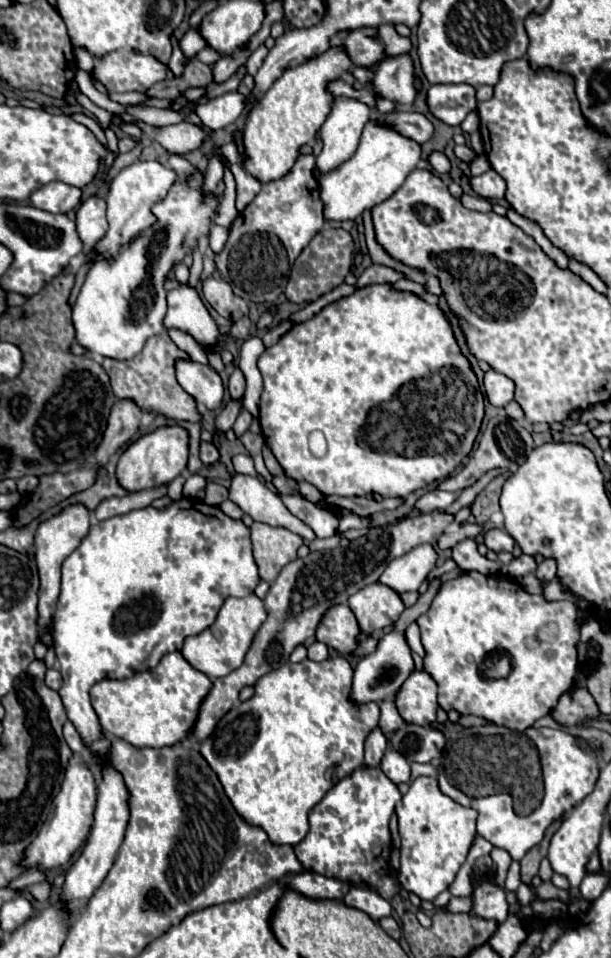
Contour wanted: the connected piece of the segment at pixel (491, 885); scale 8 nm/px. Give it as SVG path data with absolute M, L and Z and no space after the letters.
M493 872L475 874L475 886L471 892L471 900L473 900L473 908L469 914L475 918L497 920L501 924L509 916L509 904L507 904L505 888L495 884Z

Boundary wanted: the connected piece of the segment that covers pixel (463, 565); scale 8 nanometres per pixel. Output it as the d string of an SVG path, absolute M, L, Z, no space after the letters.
M471 538L459 542L453 548L453 560L457 562L457 566L461 570L477 570L481 574L495 574L495 572L499 572L499 564L497 562L489 562L485 556L481 556L477 552L475 540L471 540Z

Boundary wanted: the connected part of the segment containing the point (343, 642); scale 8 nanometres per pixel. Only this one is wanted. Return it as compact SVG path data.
M347 604L331 606L323 614L315 630L317 642L323 642L335 648L341 654L351 654L357 648L357 642L355 642L357 634L359 634L359 624Z

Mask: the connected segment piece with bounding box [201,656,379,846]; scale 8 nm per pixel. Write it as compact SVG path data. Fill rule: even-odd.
M337 656L337 658L327 658L327 660L323 660L323 662L313 662L313 660L309 660L309 658L305 658L305 660L299 662L299 664L287 662L287 664L283 664L281 668L271 670L269 674L261 676L261 680L257 680L257 684L255 684L255 694L253 694L247 702L237 702L237 704L217 722L215 732L213 732L207 740L201 742L201 754L203 754L203 758L209 762L209 766L213 768L213 772L217 774L219 782L223 784L223 790L225 790L225 794L229 796L229 800L231 800L235 812L237 812L247 824L257 826L257 828L263 828L273 844L289 844L289 846L299 844L299 842L307 836L307 832L309 832L309 820L307 820L307 816L309 816L309 812L313 810L313 806L319 804L319 802L325 798L325 794L329 792L329 788L333 788L337 782L341 782L343 778L347 778L349 774L353 774L357 768L363 766L363 742L365 742L365 738L369 736L369 732L371 732L373 728L377 728L379 706L377 706L377 704L361 704L361 706L353 704L353 702L349 700L349 684L351 684L351 678L353 678L353 668L351 668L349 662L347 662L345 658L341 658L341 656Z

